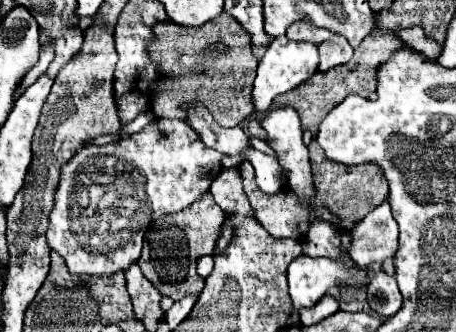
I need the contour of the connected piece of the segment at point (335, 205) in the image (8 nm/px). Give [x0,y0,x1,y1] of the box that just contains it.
[309,141,387,231]

